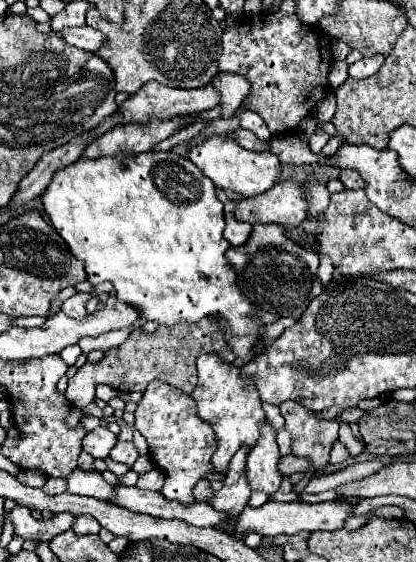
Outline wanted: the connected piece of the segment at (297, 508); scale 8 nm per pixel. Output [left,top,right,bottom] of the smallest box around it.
[234,499,352,535]

